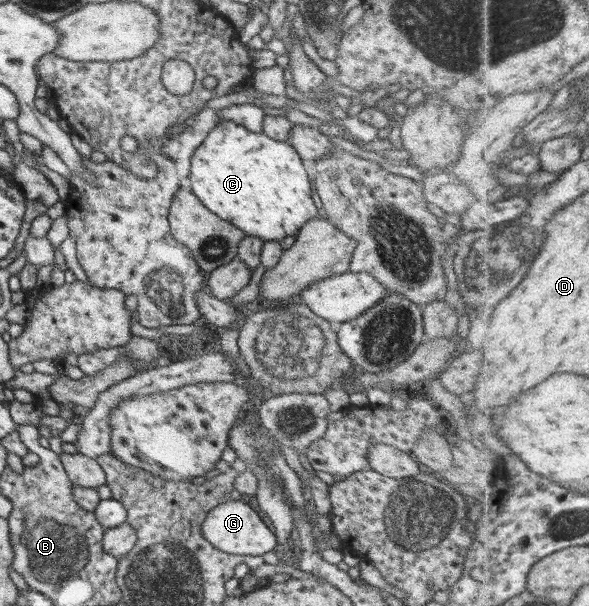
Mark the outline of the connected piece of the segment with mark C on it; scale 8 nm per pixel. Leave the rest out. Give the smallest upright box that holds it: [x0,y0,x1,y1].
[188,120,317,243]

